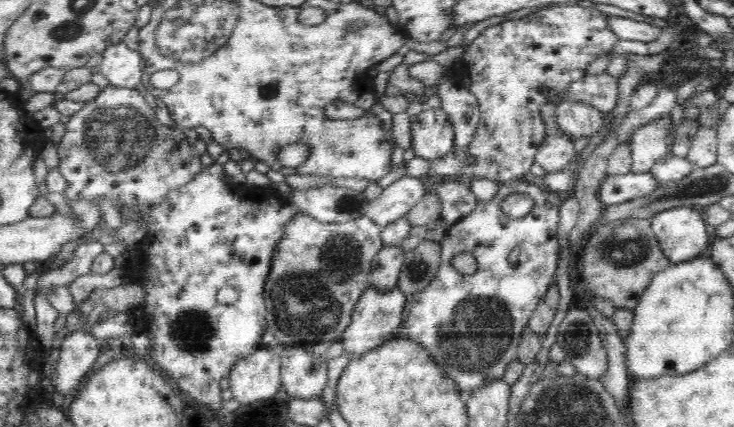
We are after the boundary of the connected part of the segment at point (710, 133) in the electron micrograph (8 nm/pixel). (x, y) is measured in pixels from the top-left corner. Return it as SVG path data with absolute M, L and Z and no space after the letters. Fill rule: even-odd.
M703 125L696 136L690 139L688 161L697 168L708 168L717 163L717 136L715 125Z

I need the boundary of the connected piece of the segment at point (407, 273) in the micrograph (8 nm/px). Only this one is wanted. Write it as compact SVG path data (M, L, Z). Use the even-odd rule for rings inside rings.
M422 238L418 246L405 252L404 264L400 271L397 288L410 297L413 293L422 292L424 288L434 280L436 272L441 265L441 245L436 241L428 241Z

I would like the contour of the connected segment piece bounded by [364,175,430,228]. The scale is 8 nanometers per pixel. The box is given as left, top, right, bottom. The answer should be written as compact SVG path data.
M409 175L391 183L381 194L369 202L365 216L384 228L406 217L414 204L428 192L429 183Z

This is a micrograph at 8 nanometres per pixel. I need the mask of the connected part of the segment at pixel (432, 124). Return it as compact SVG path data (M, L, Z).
M429 107L413 118L411 125L412 148L416 157L437 160L454 152L454 128L442 109Z

